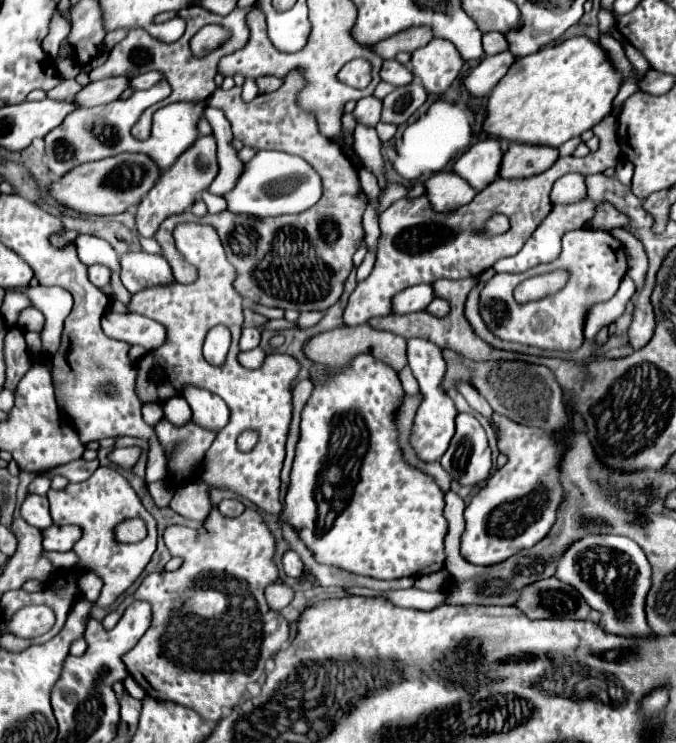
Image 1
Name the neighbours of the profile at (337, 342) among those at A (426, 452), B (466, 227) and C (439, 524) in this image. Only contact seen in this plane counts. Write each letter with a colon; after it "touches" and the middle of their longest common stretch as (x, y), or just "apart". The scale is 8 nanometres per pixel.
A: touches (411, 368)
B: touches (356, 324)
C: touches (372, 356)

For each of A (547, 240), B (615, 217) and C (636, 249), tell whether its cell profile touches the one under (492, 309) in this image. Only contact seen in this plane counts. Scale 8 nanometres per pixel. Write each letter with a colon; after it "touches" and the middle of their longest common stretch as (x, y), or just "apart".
A: touches (548, 261)
B: touches (597, 228)
C: touches (623, 249)

